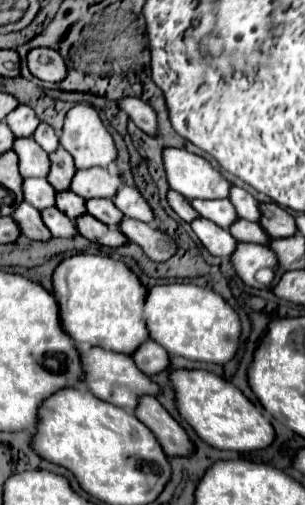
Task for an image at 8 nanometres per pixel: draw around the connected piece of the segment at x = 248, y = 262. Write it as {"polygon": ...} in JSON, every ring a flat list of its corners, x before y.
{"polygon":[[238,242,238,248,230,254,230,264,234,268,234,274,246,286,262,288,262,284,256,280,256,272,262,270,262,268,274,268,276,266,276,256,264,244]]}

